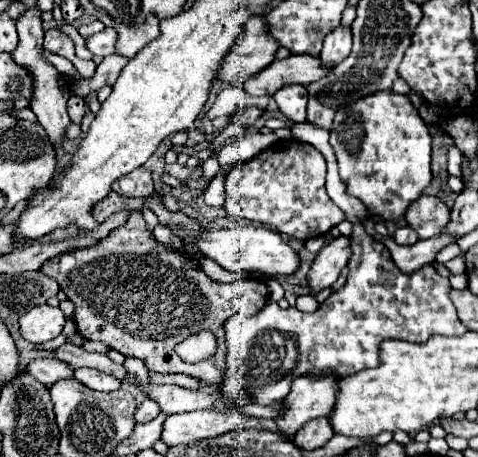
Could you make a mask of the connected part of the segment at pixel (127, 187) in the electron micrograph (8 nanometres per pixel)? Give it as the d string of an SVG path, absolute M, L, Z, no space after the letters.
M138 167L136 171L120 177L112 189L124 197L150 197L154 195L152 171L146 167Z

